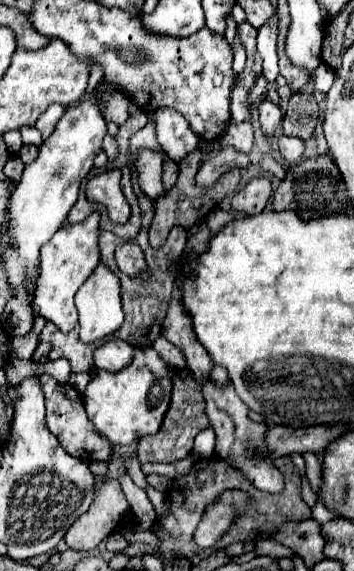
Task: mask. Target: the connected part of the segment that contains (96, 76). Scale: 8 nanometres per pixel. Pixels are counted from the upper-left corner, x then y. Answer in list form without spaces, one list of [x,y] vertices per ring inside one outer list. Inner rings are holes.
[[[93,66],[89,80],[88,80],[88,87],[85,91],[85,93],[77,100],[71,107],[75,107],[75,105],[79,105],[79,103],[84,102],[87,100],[90,95],[92,94],[93,90],[96,88],[97,83],[99,83],[103,79],[103,71],[100,66]]]

